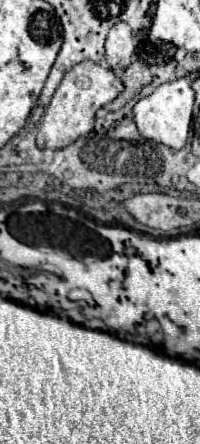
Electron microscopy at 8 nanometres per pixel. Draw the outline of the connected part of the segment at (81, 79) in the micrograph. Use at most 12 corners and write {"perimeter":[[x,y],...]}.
{"perimeter":[[76,63],[44,111],[36,145],[64,149],[124,89],[112,69]]}

